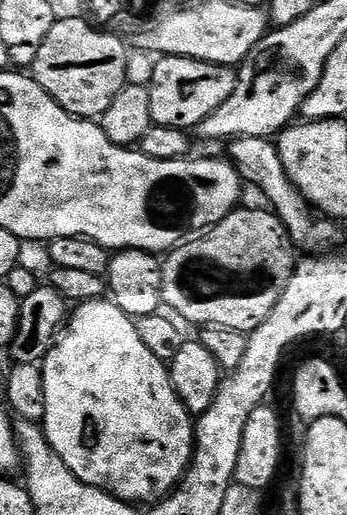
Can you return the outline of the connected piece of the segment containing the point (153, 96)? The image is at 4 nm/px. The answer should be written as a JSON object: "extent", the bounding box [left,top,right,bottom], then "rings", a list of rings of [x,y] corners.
{"extent":[147,56,236,130],"rings":[[[160,56],[147,85],[152,122],[161,127],[194,130],[213,111],[217,111],[233,95],[236,70],[229,65],[198,61],[195,58]]]}

